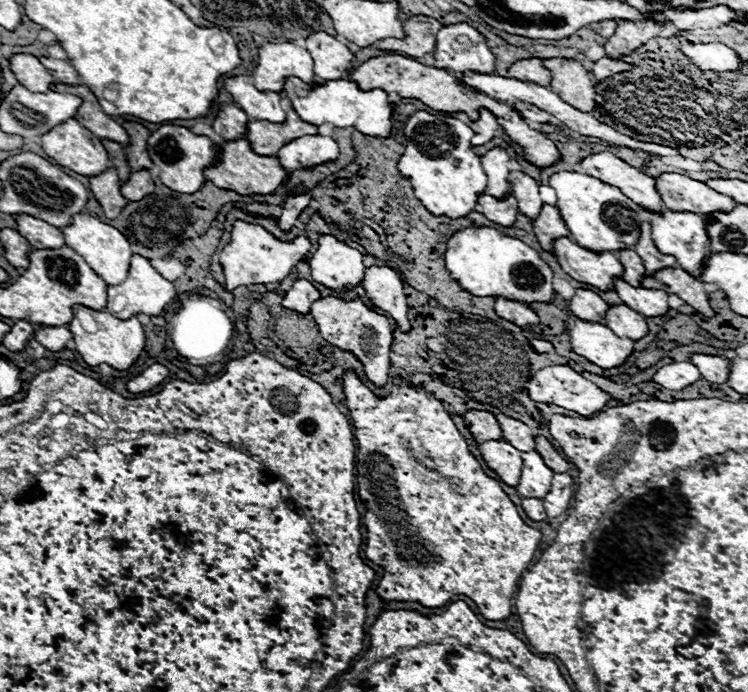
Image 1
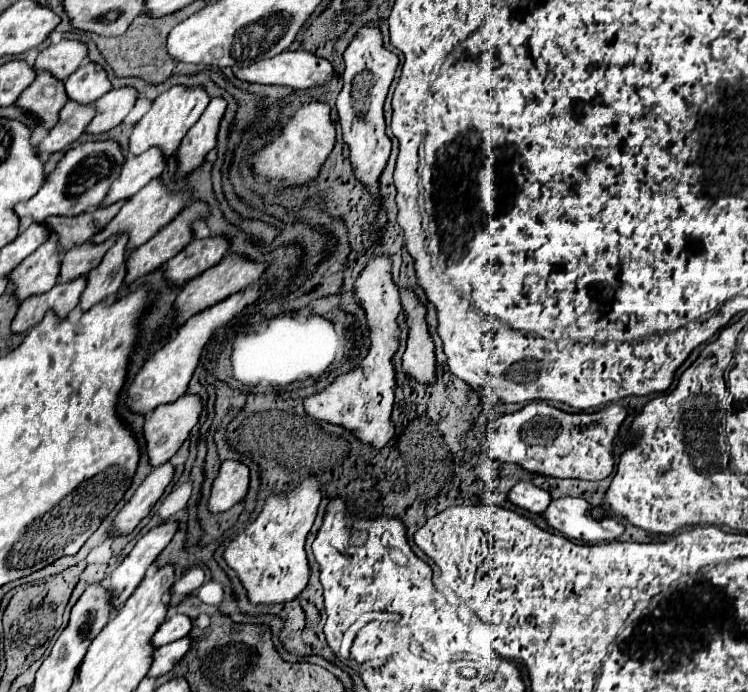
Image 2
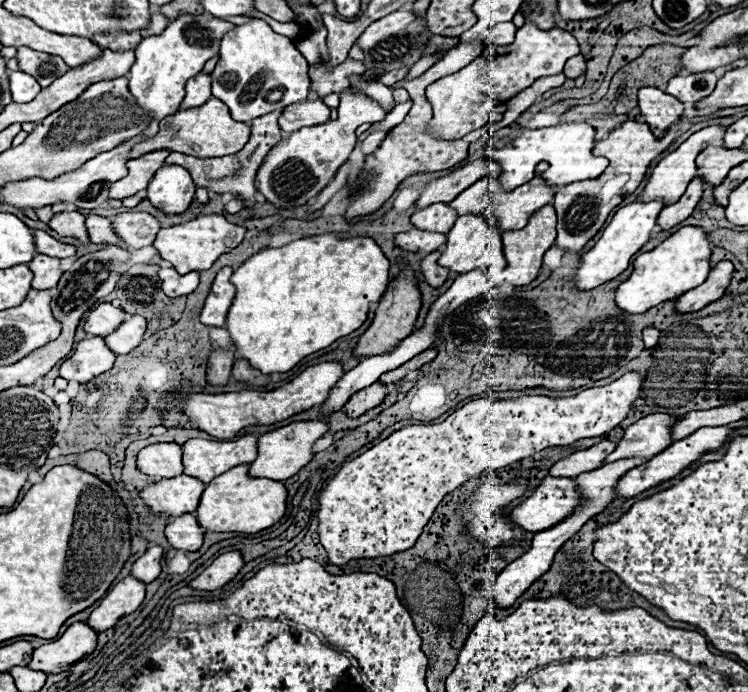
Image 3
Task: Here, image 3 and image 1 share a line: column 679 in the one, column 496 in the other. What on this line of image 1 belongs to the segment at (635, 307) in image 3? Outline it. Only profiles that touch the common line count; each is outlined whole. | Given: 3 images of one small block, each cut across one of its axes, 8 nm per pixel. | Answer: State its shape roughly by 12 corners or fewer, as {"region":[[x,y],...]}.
{"region":[[494,228],[448,240],[446,268],[474,296],[554,300],[552,268]]}

